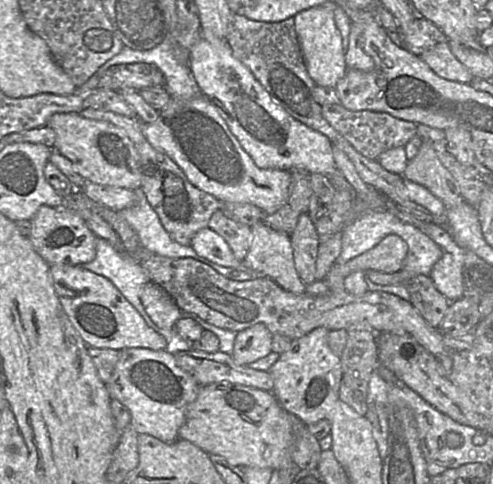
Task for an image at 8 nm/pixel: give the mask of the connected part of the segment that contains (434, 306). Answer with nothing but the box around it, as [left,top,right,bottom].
[365,270,450,328]

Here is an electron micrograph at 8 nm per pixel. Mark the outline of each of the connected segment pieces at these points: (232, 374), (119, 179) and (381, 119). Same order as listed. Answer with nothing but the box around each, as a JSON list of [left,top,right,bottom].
[[174,351,273,392],[47,113,142,190],[322,104,417,160]]

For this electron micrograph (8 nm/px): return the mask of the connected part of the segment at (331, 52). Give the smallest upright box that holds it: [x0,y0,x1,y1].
[294,2,347,88]

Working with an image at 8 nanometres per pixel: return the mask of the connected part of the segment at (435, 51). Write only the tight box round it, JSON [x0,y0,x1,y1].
[420,41,472,84]

